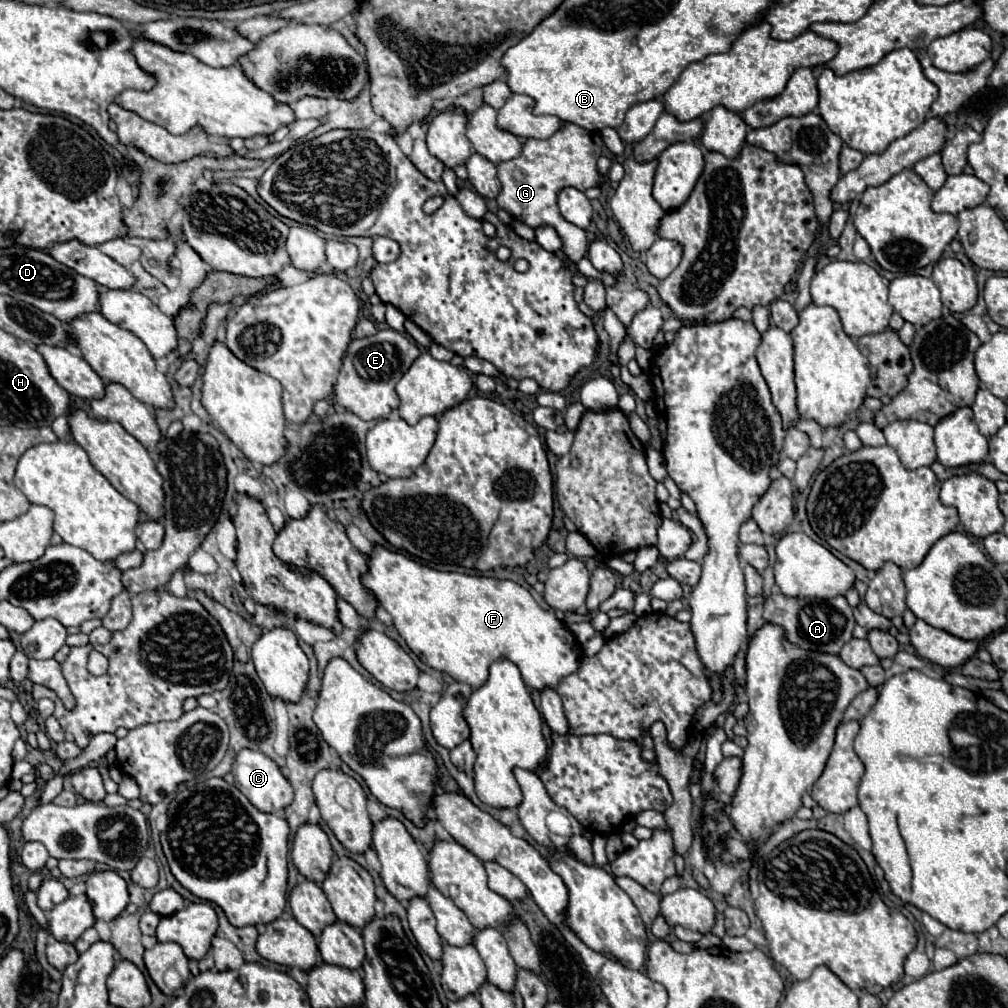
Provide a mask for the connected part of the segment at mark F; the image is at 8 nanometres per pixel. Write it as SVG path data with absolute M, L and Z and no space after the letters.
M374 544L372 552L368 554L368 572L362 574L360 580L368 590L374 592L378 602L392 616L398 634L424 664L434 670L446 672L454 680L466 682L472 688L478 688L482 686L482 682L486 682L488 666L498 658L514 662L522 672L524 682L536 690L542 690L546 686L556 688L564 676L578 670L582 648L578 654L572 634L552 614L552 610L542 610L532 594L512 580L440 572L412 560L406 554L392 552L380 544Z

